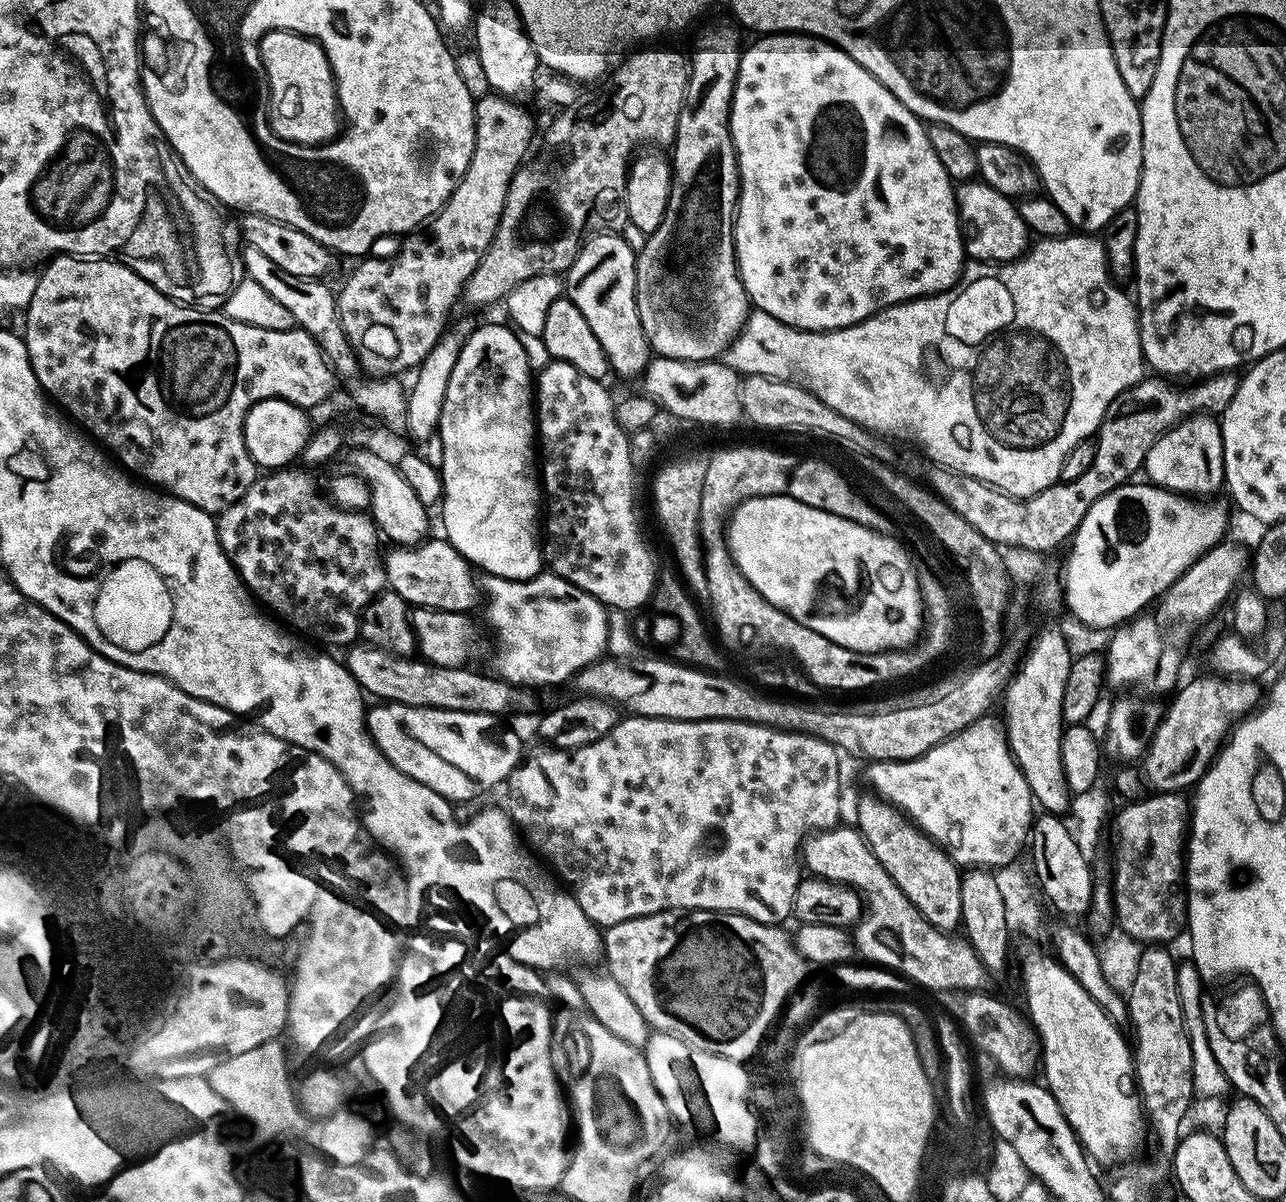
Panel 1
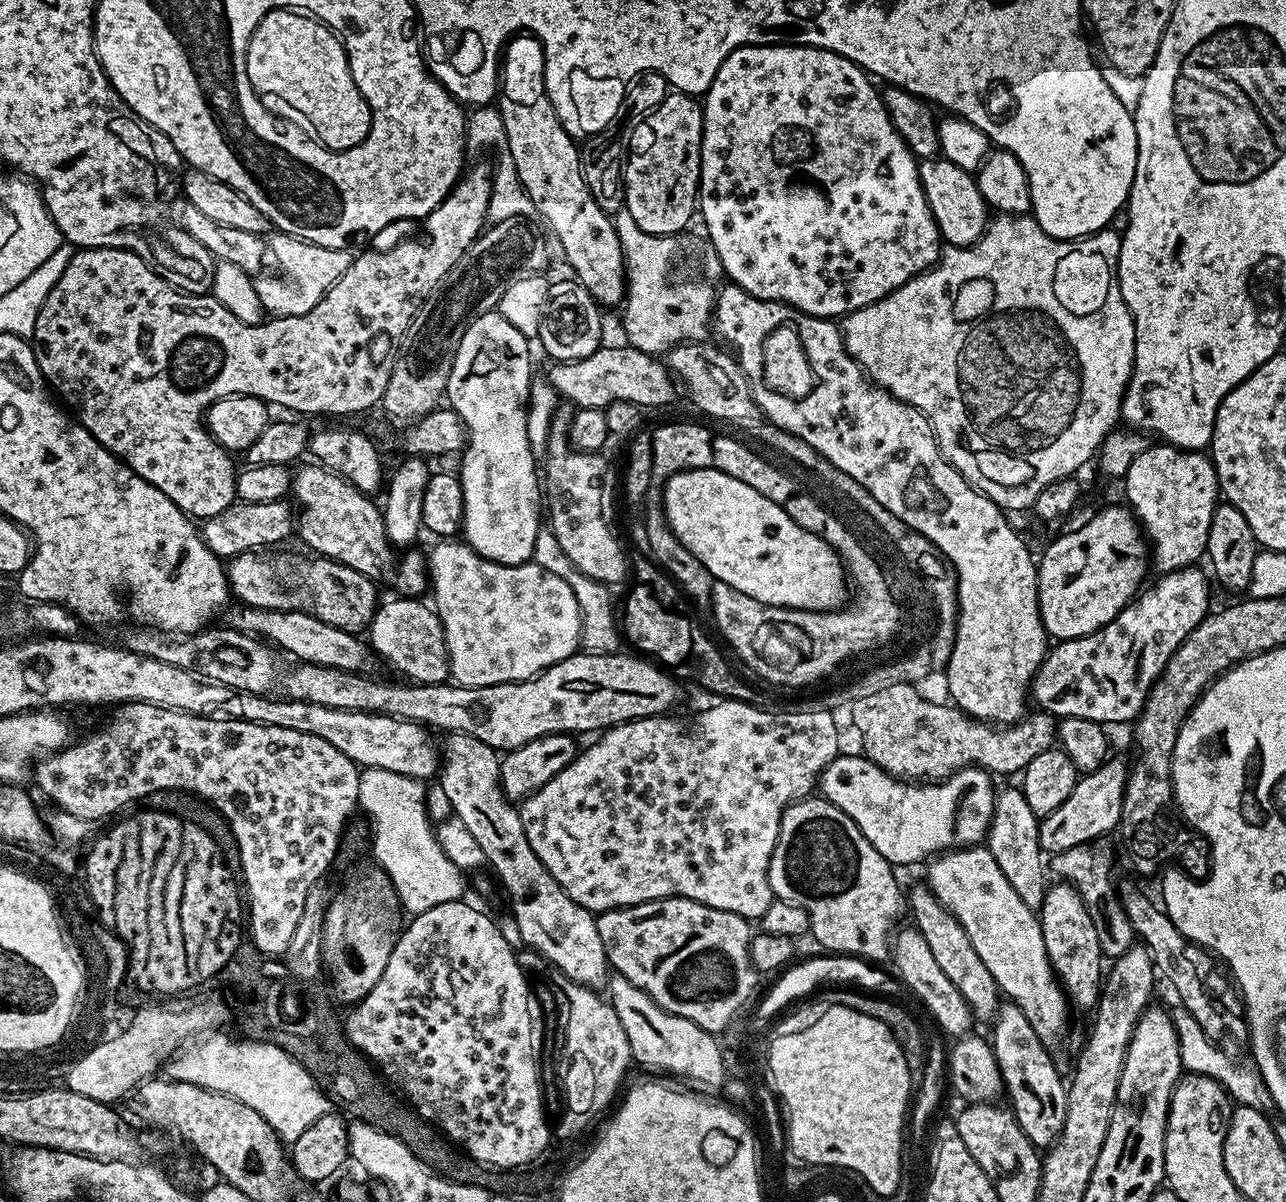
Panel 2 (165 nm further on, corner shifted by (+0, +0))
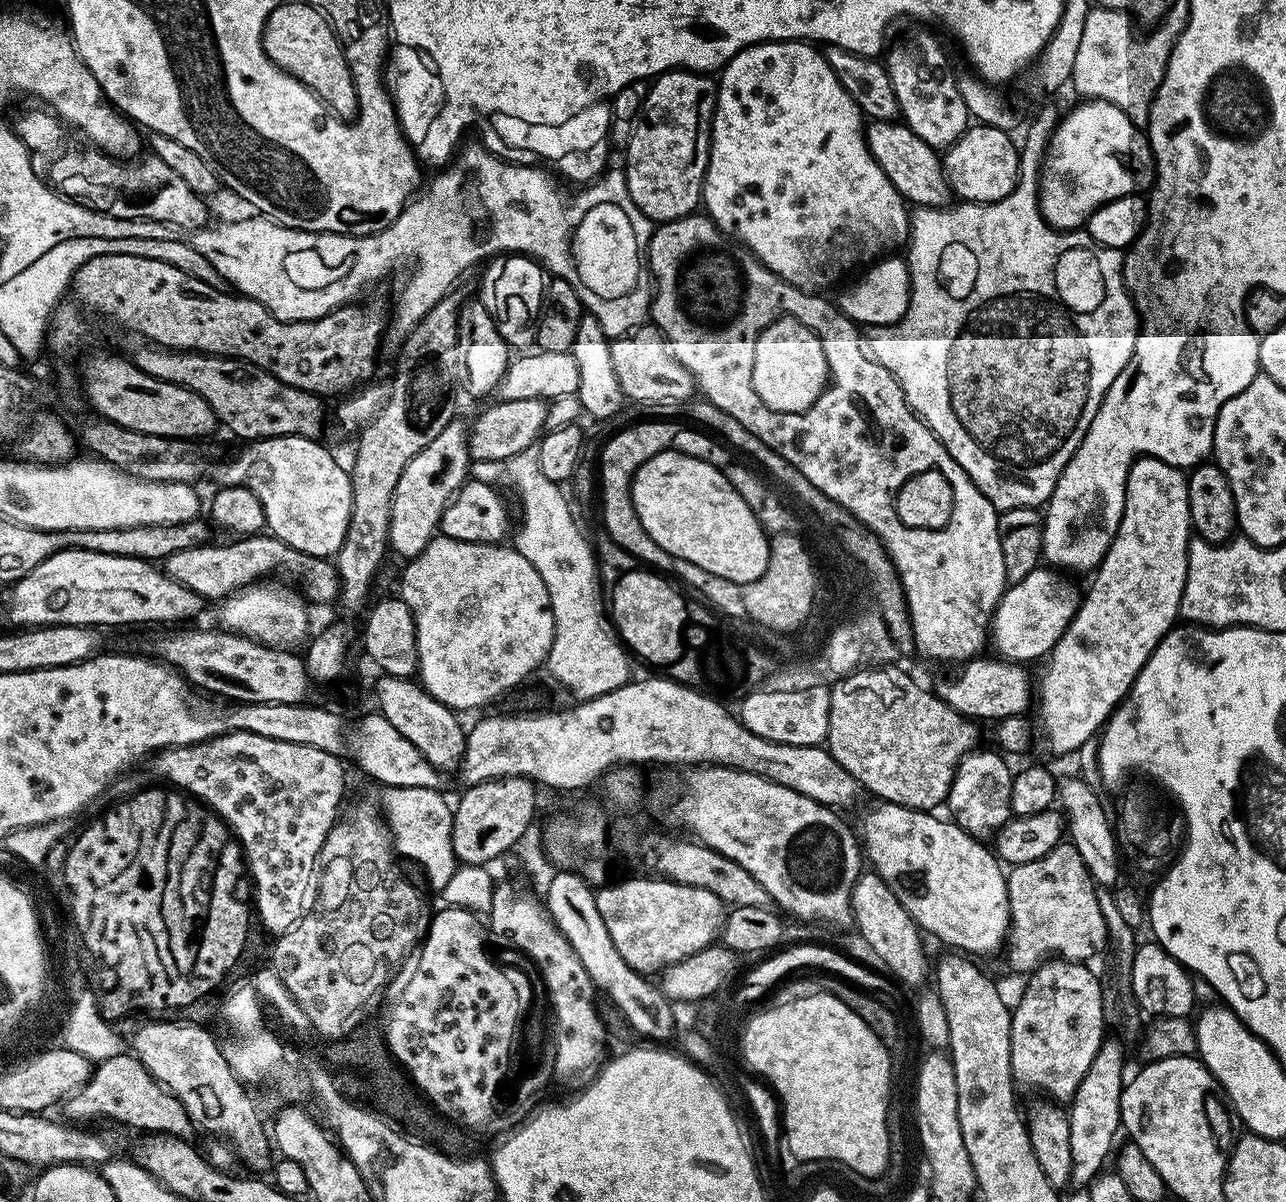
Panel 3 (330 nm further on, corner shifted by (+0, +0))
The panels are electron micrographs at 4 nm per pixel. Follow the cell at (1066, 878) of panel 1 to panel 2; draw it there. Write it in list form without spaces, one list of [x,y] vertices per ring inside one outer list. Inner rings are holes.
[[[1067,882],[1049,883],[1045,890],[1044,901],[1038,909],[1038,919],[1048,960],[1052,963],[1052,970],[1056,973],[1061,988],[1066,990],[1069,1001],[1075,1007],[1077,1004],[1080,1008],[1095,1009],[1096,1001],[1099,1000],[1102,993],[1102,968],[1100,972],[1102,953],[1098,942],[1098,930],[1094,926],[1094,918],[1090,918],[1090,910],[1086,910],[1086,906],[1073,884]]]

